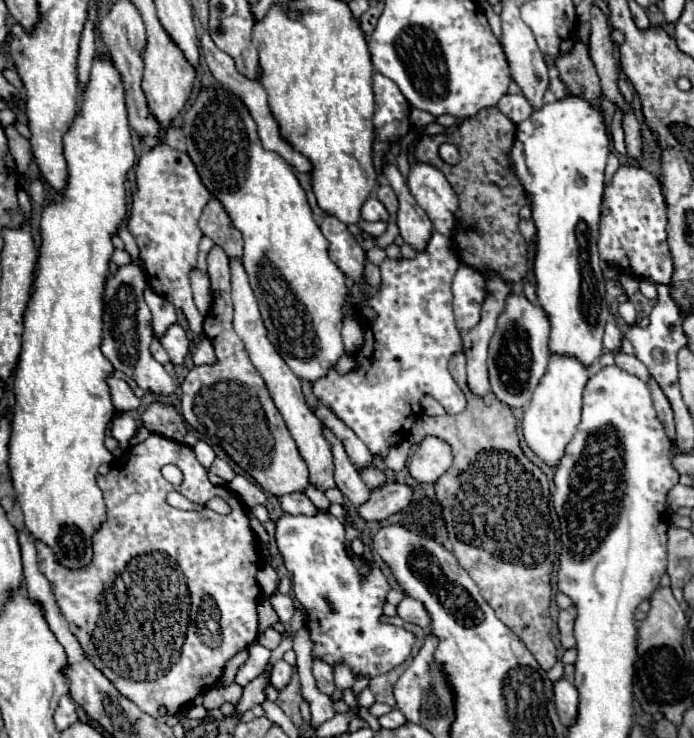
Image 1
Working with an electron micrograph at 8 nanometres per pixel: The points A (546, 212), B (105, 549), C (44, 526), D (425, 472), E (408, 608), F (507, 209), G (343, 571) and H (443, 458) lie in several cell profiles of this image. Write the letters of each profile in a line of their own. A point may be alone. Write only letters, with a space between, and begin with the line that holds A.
A
B
C
D H
E
F
G

